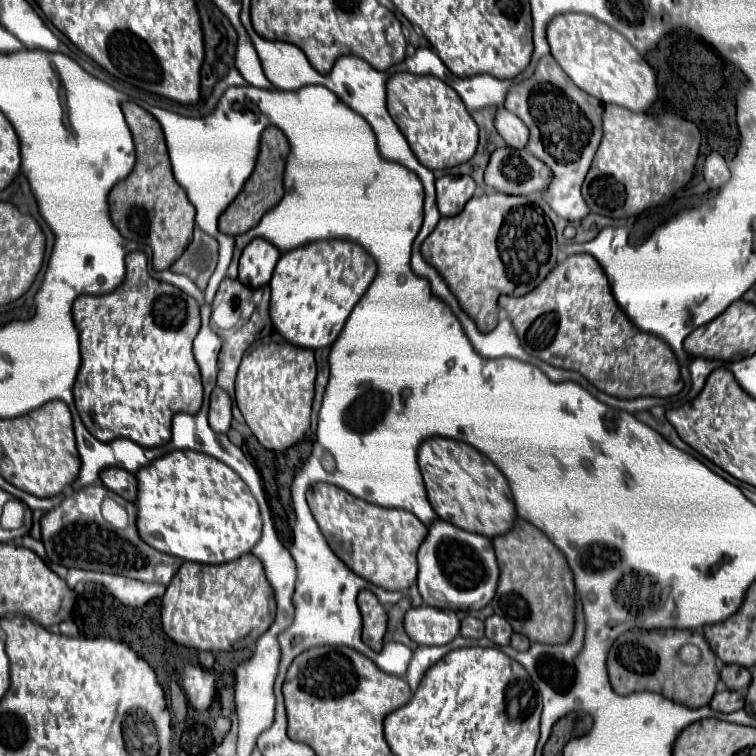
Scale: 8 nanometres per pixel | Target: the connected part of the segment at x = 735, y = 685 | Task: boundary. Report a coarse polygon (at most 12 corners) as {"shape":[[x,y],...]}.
{"shape":[[722,666],[722,682],[746,690],[752,682],[748,668]]}

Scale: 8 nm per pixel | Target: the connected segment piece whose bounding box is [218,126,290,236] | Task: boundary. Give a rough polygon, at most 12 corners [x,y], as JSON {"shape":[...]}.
{"shape":[[266,128],[256,168],[220,216],[220,232],[240,236],[284,196],[290,144]]}

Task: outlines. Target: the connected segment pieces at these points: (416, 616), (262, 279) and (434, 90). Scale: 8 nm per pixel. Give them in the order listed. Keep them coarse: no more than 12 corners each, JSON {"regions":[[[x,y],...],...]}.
{"regions":[[[424,604],[406,612],[418,644],[444,646],[458,636],[454,610]],[[254,238],[240,256],[238,280],[252,288],[272,278],[280,250]],[[394,74],[388,112],[428,170],[468,162],[478,126],[436,76]]]}

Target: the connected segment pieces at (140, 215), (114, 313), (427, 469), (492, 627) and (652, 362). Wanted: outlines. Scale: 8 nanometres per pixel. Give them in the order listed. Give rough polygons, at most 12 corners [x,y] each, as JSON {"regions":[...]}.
{"regions":[[[122,110],[138,160],[110,192],[124,238],[168,270],[192,240],[194,206],[174,180],[160,122]],[[150,278],[72,306],[100,442],[170,442],[202,406],[200,304]],[[436,436],[418,462],[438,518],[486,538],[518,514],[482,452]],[[494,614],[486,620],[486,638],[510,644],[512,626]],[[576,254],[500,298],[524,350],[616,398],[682,390],[672,348]]]}

